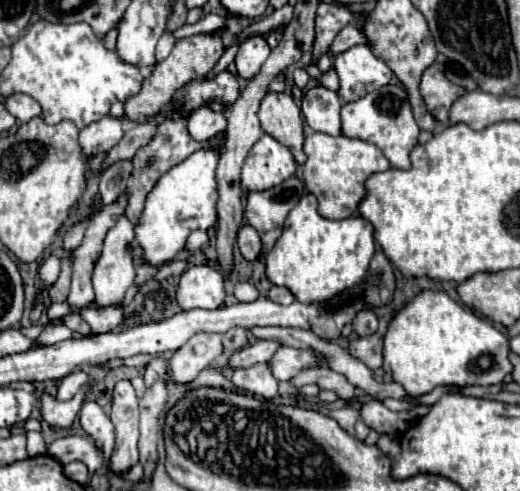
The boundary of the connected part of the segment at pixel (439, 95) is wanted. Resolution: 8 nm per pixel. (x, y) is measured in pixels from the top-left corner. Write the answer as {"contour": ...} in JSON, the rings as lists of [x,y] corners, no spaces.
{"contour":[[[433,63],[431,67],[425,69],[419,89],[421,89],[425,105],[427,105],[429,113],[435,117],[435,121],[439,125],[447,125],[451,105],[461,95],[475,91],[477,83],[471,77],[467,77],[467,85],[461,85],[459,77],[455,79],[455,75],[451,75],[451,71],[447,71],[445,65]]]}

